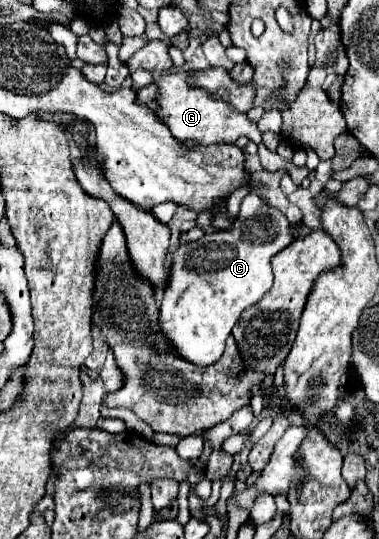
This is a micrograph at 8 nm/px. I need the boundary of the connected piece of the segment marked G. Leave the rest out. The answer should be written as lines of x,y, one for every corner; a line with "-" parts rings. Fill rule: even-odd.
182,68
180,72
170,72
170,74
158,74
158,72
148,72
148,70
136,70
132,72
134,88
140,90
146,84
154,82
158,84
158,104
160,104
160,120
170,128
174,138
188,138
188,140
198,140
202,146
208,144
220,144
220,142
236,142
240,136
248,136
252,142
260,144
262,132
258,130
256,122
252,122
244,112
236,110
232,104
226,100
210,94
204,88
192,86
190,80
190,70

